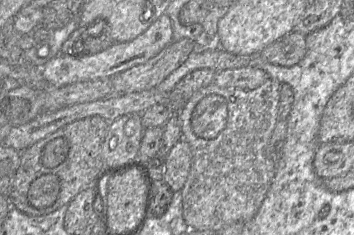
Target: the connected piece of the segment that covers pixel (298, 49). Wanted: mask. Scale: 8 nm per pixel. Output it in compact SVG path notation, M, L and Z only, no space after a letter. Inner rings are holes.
M292 31L265 47L259 55L271 64L291 67L304 58L306 51L306 36Z

